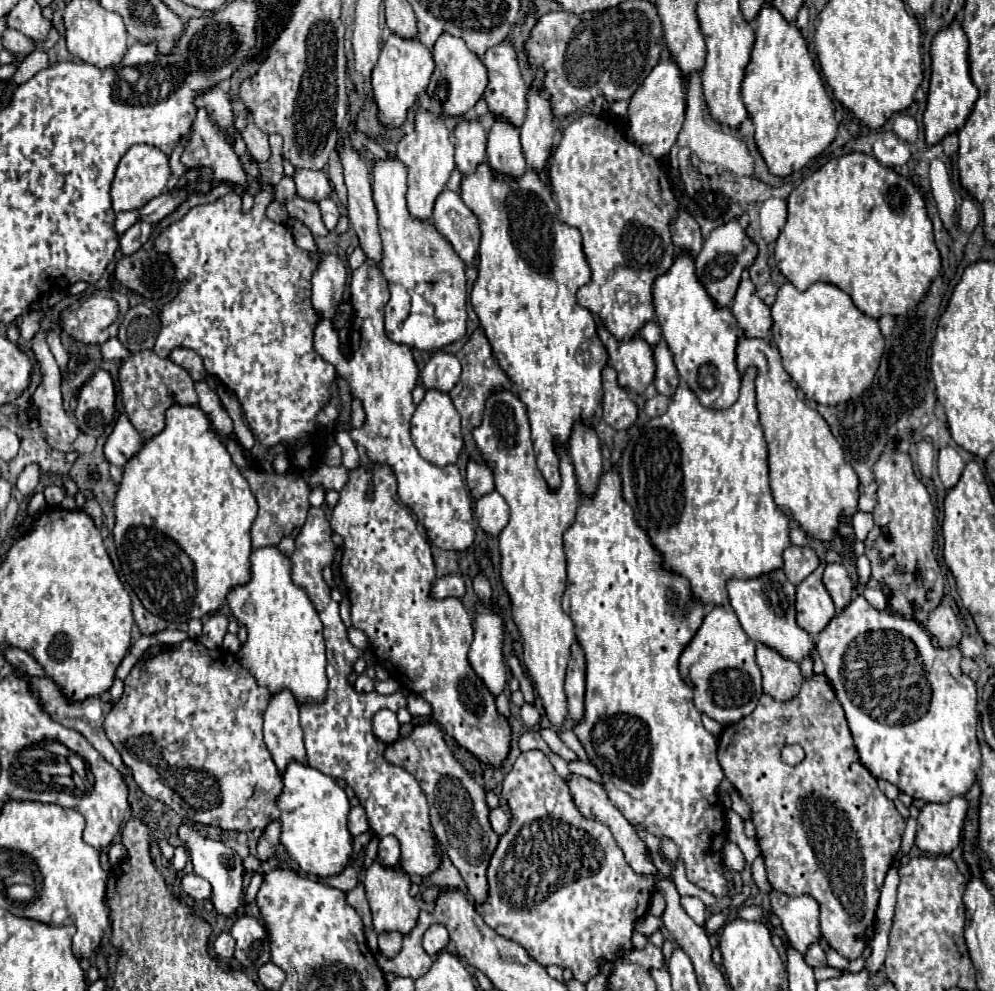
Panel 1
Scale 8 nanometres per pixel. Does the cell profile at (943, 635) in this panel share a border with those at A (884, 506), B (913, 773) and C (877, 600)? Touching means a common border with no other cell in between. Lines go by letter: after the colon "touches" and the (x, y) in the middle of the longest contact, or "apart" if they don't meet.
A: touches (933, 610)
B: touches (935, 640)
C: apart

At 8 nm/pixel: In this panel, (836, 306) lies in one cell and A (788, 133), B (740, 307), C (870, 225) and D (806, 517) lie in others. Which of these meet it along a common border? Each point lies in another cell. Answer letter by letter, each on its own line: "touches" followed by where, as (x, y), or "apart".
A: apart
B: touches (771, 320)
C: touches (835, 286)
D: touches (783, 365)

